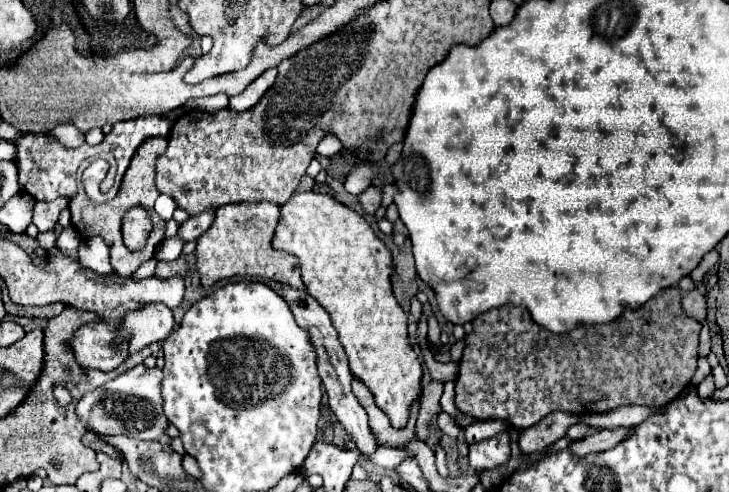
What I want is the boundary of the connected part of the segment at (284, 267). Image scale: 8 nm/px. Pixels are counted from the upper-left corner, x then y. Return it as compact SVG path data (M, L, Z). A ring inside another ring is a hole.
M244 201L244 203L232 203L232 205L220 207L216 211L216 219L214 219L212 227L204 235L200 235L198 247L196 247L202 287L208 289L216 281L226 279L226 277L250 275L250 277L274 279L274 281L286 283L294 289L304 289L304 283L300 279L298 259L290 253L282 253L272 247L272 237L274 237L278 219L280 219L280 205L270 203L270 201L258 201L258 203ZM232 213L236 213L238 217L242 215L242 219L244 219L244 223L240 223L240 221L234 223L234 229L230 223L234 219Z

